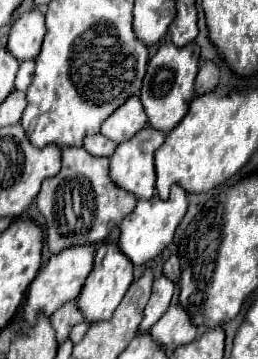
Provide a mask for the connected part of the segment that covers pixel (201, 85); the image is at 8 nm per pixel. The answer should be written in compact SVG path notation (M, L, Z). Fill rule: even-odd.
M203 61L197 73L195 93L207 93L209 89L215 89L217 83L219 83L219 67L213 61Z

